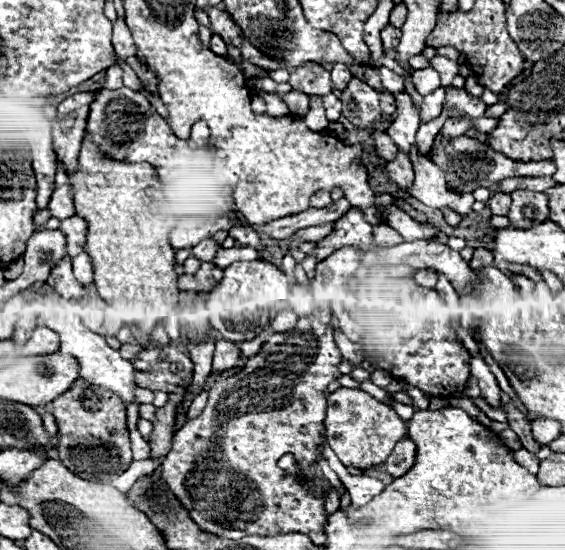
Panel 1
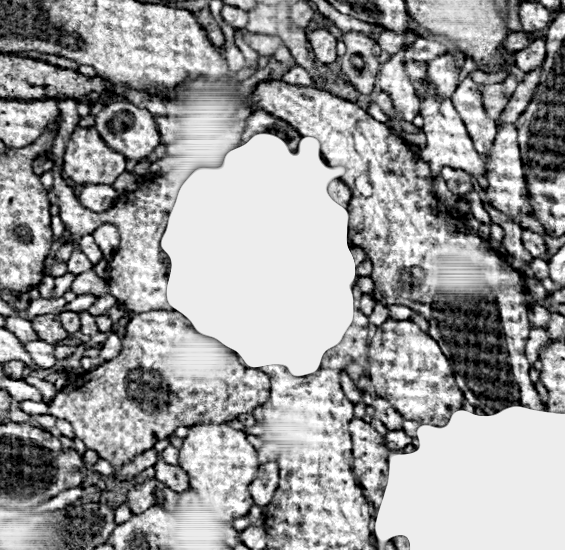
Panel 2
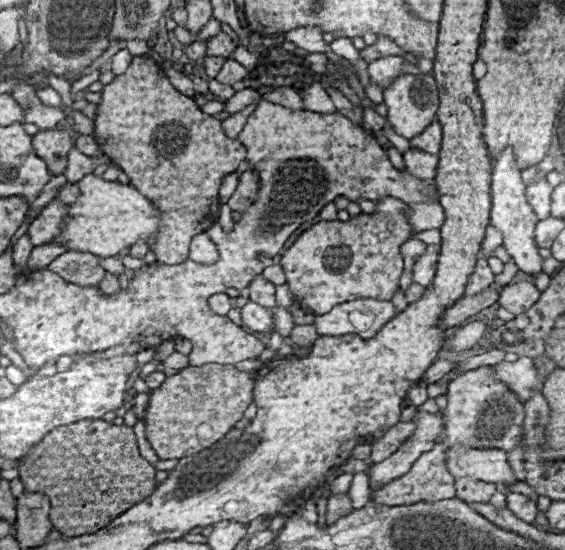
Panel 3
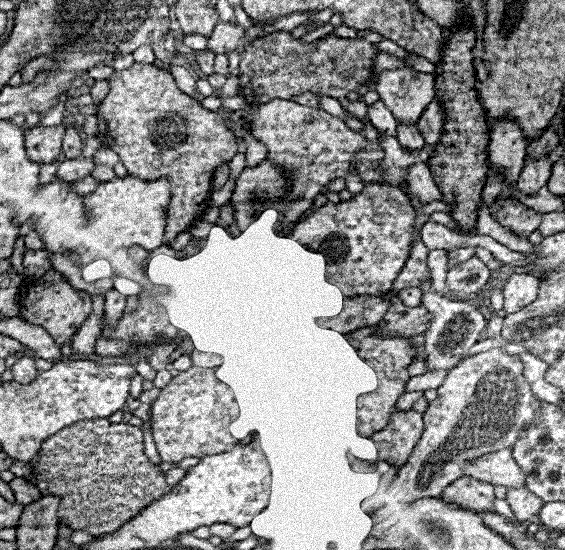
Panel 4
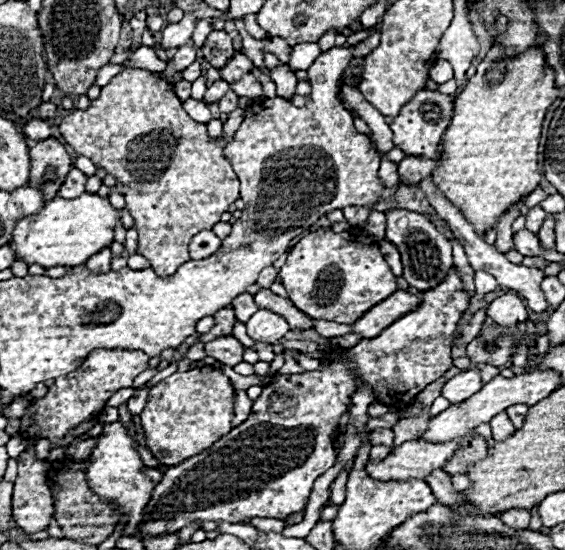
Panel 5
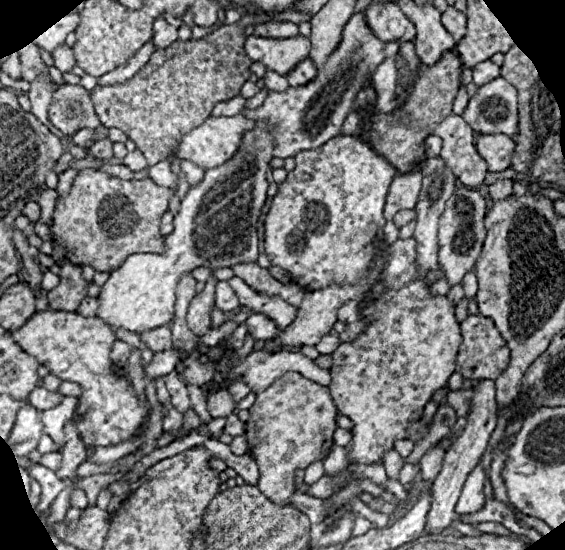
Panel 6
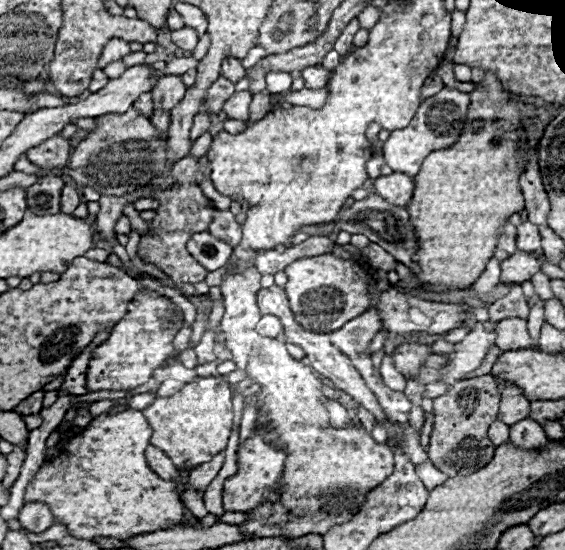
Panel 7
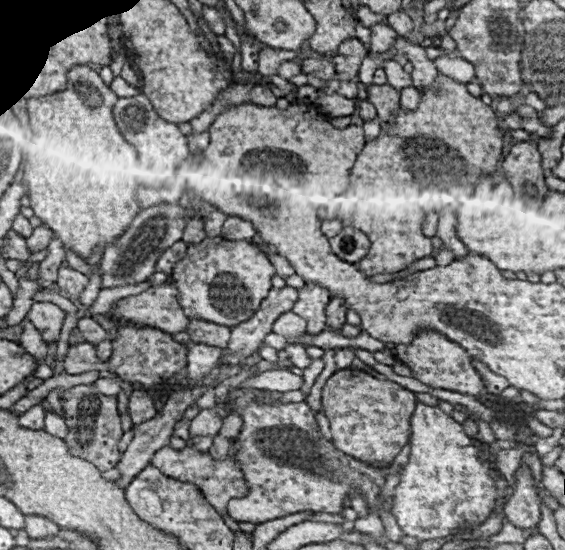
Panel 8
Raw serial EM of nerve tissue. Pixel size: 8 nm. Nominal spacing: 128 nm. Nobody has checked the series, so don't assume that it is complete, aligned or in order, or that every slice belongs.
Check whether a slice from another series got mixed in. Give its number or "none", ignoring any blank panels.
none

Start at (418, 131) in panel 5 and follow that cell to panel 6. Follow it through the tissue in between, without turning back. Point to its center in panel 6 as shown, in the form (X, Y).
(282, 56)

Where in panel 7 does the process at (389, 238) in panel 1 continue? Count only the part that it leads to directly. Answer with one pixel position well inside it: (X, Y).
(205, 248)

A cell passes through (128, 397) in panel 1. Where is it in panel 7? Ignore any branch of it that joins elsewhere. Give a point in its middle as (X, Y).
(469, 355)

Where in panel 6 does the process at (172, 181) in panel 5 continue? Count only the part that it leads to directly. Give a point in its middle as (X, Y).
(101, 221)

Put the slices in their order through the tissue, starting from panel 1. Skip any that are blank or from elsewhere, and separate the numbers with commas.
1, 7, 8, 5, 2, 3, 4, 6

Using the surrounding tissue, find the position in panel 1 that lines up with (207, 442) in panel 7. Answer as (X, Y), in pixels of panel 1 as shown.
(349, 442)

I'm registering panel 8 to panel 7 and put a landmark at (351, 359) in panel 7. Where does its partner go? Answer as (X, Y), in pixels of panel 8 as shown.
(205, 357)

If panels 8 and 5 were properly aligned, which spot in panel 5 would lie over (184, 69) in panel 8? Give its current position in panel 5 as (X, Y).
(388, 67)

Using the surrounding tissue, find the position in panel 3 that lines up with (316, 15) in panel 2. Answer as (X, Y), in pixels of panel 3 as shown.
(544, 293)

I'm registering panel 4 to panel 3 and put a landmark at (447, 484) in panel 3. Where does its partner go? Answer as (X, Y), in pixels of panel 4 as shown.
(442, 480)

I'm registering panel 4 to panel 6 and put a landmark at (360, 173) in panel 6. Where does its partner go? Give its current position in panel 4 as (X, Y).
(400, 232)

